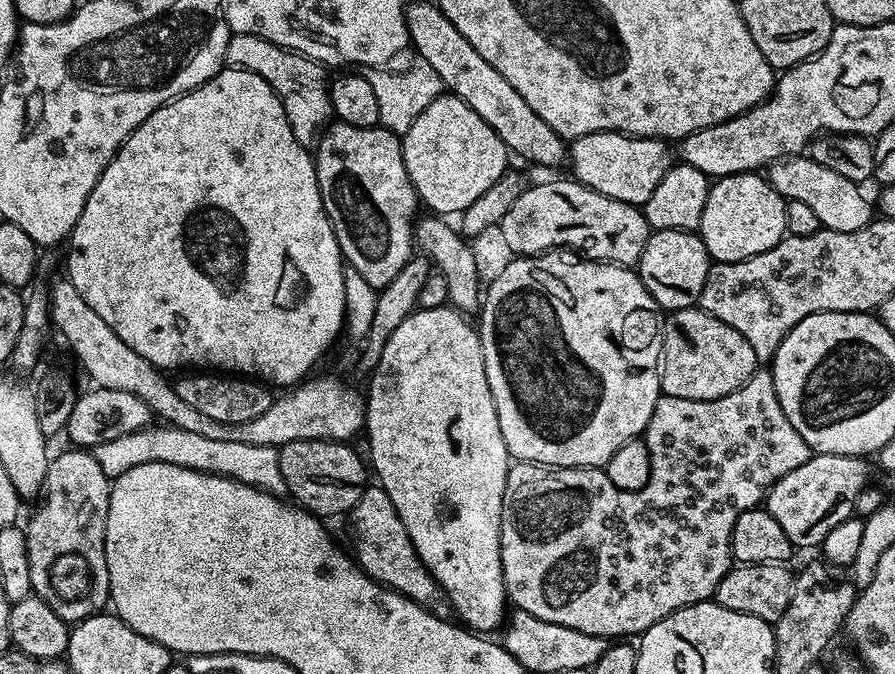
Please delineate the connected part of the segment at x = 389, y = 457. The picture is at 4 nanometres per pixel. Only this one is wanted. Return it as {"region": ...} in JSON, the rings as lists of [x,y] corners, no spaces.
{"region":[[[451,306],[442,308],[420,308],[415,312],[411,312],[406,318],[406,322],[402,322],[402,326],[398,326],[398,330],[394,330],[394,334],[390,334],[390,342],[386,342],[386,350],[382,350],[382,358],[378,362],[376,371],[371,373],[368,384],[368,392],[366,391],[366,437],[368,436],[368,448],[372,451],[372,460],[370,456],[370,468],[378,479],[379,487],[386,490],[386,494],[390,494],[390,502],[394,502],[394,510],[398,510],[398,518],[402,518],[402,526],[406,526],[406,534],[410,534],[410,542],[414,542],[414,550],[418,550],[418,558],[426,566],[426,570],[430,570],[430,574],[435,578],[436,584],[440,587],[441,593],[446,597],[451,611],[457,612],[459,623],[463,627],[477,634],[492,634],[492,631],[499,629],[506,620],[506,609],[509,607],[508,591],[504,589],[504,575],[502,574],[502,562],[500,561],[500,519],[502,518],[502,506],[504,505],[504,491],[506,490],[506,478],[508,477],[508,469],[510,467],[510,457],[508,455],[508,447],[502,438],[502,430],[498,426],[498,414],[494,406],[494,398],[490,394],[490,386],[486,382],[486,370],[484,369],[484,355],[482,354],[482,342],[480,341],[480,333],[477,325],[472,324],[467,315],[463,312],[457,312]]]}

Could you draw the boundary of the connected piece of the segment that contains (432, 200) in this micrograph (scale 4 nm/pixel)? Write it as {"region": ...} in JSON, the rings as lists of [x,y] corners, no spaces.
{"region":[[[451,94],[434,98],[434,102],[418,114],[410,130],[403,133],[402,143],[406,170],[419,203],[436,214],[464,213],[474,198],[482,198],[510,168],[510,153],[502,138],[498,138],[462,98]]]}

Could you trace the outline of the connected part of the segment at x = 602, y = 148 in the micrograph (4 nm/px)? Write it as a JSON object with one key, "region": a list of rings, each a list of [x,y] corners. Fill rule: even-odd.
{"region":[[[595,132],[575,137],[568,149],[567,159],[572,160],[571,175],[579,184],[586,185],[606,198],[618,198],[618,202],[643,206],[658,182],[674,166],[674,152],[660,138],[630,136],[623,132]]]}

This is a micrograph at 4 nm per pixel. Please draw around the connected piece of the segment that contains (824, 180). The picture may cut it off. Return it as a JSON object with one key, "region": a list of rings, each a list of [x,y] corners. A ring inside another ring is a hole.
{"region":[[[801,154],[776,161],[769,165],[766,178],[785,200],[803,202],[804,205],[810,206],[810,210],[818,214],[821,228],[853,232],[862,230],[874,219],[872,208],[868,205],[867,198],[861,192],[863,189],[858,184],[836,174],[834,170],[827,169],[821,163],[814,162],[809,155]]]}

